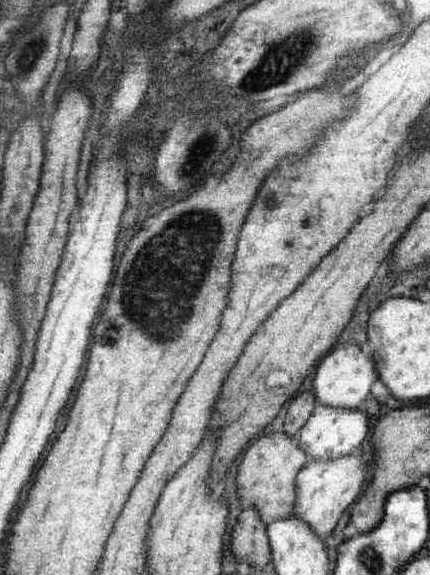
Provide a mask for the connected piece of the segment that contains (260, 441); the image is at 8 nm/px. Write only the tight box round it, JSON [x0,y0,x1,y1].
[236,429,314,524]

